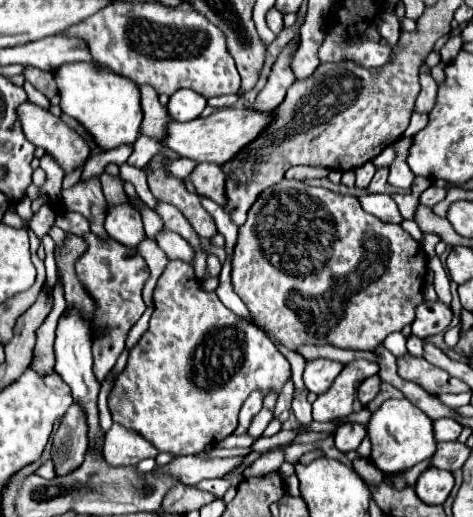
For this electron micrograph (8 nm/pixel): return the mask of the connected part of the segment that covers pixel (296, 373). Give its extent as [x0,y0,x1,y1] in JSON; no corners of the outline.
[271,338,306,392]

